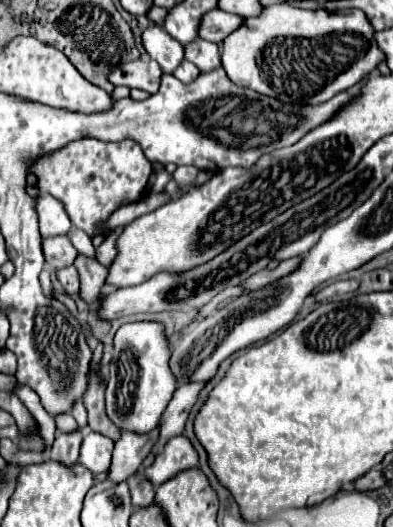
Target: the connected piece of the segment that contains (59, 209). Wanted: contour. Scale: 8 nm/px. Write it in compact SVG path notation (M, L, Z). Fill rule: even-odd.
M40 193L36 197L36 213L40 217L42 237L68 235L72 223L68 219L68 213L64 211L64 205L58 199L54 199L48 193Z

